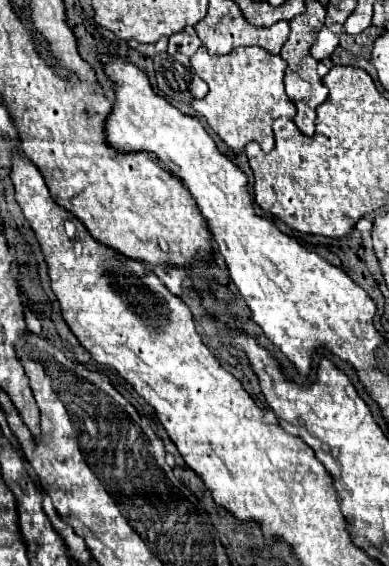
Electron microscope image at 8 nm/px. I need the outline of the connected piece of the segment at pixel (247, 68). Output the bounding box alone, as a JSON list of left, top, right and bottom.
[192,46,296,152]

